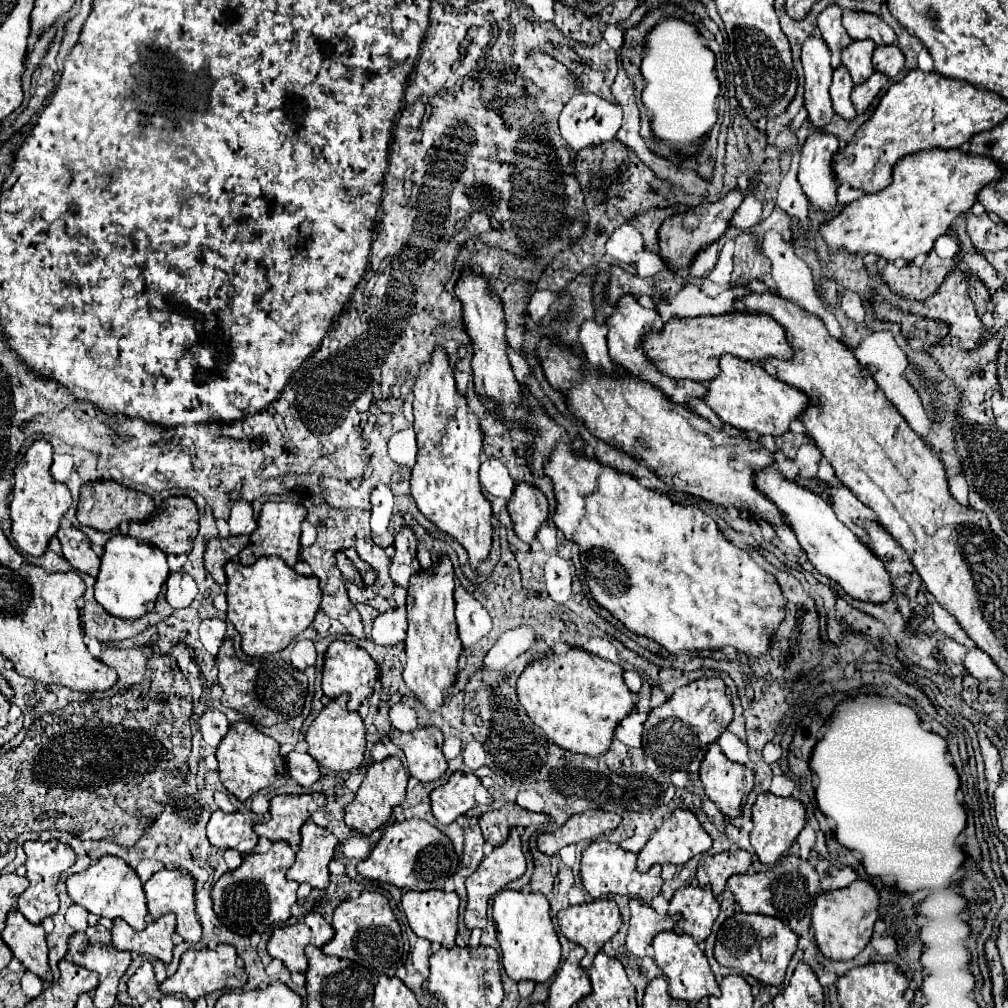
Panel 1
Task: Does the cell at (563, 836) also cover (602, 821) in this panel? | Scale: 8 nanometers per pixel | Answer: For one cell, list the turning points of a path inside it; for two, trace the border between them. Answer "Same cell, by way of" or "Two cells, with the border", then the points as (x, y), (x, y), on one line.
Same cell, by way of (585, 829)

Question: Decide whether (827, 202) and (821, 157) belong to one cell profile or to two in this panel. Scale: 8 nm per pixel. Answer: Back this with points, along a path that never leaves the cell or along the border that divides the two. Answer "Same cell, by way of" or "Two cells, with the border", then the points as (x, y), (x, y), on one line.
Same cell, by way of (821, 179)

